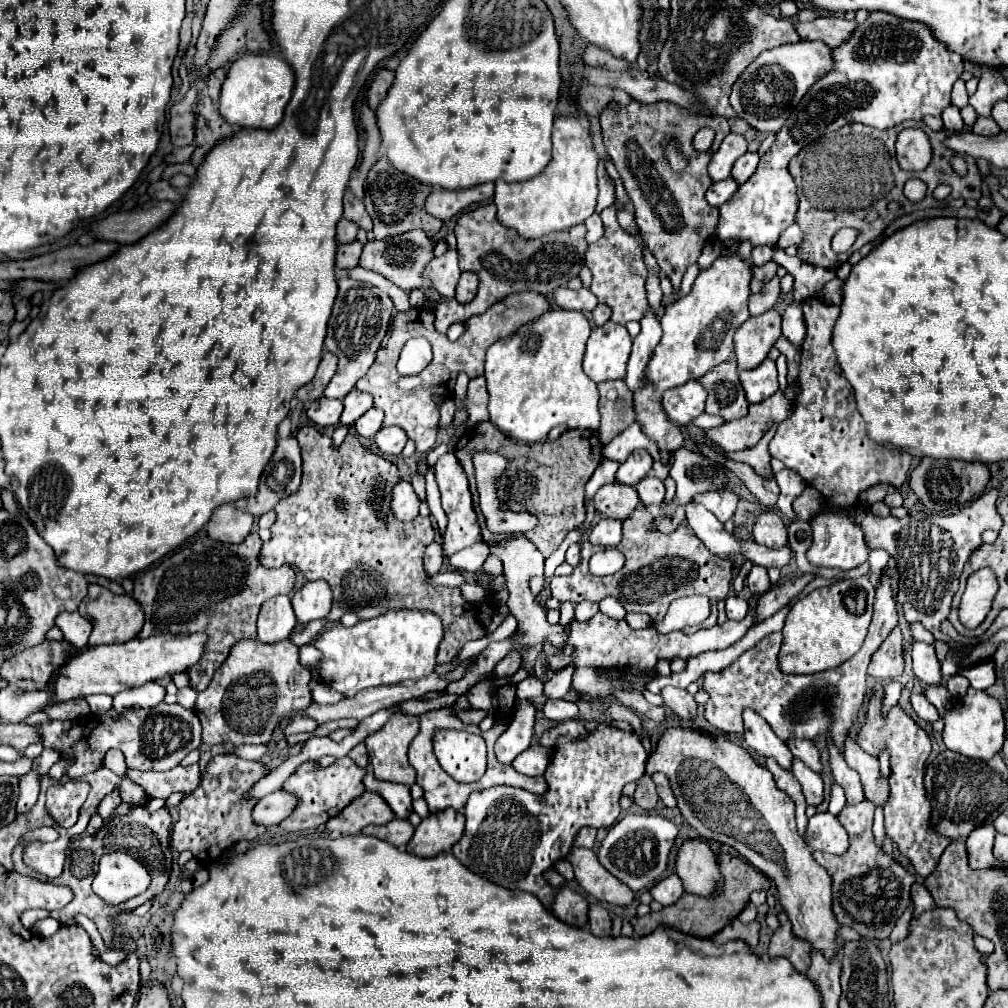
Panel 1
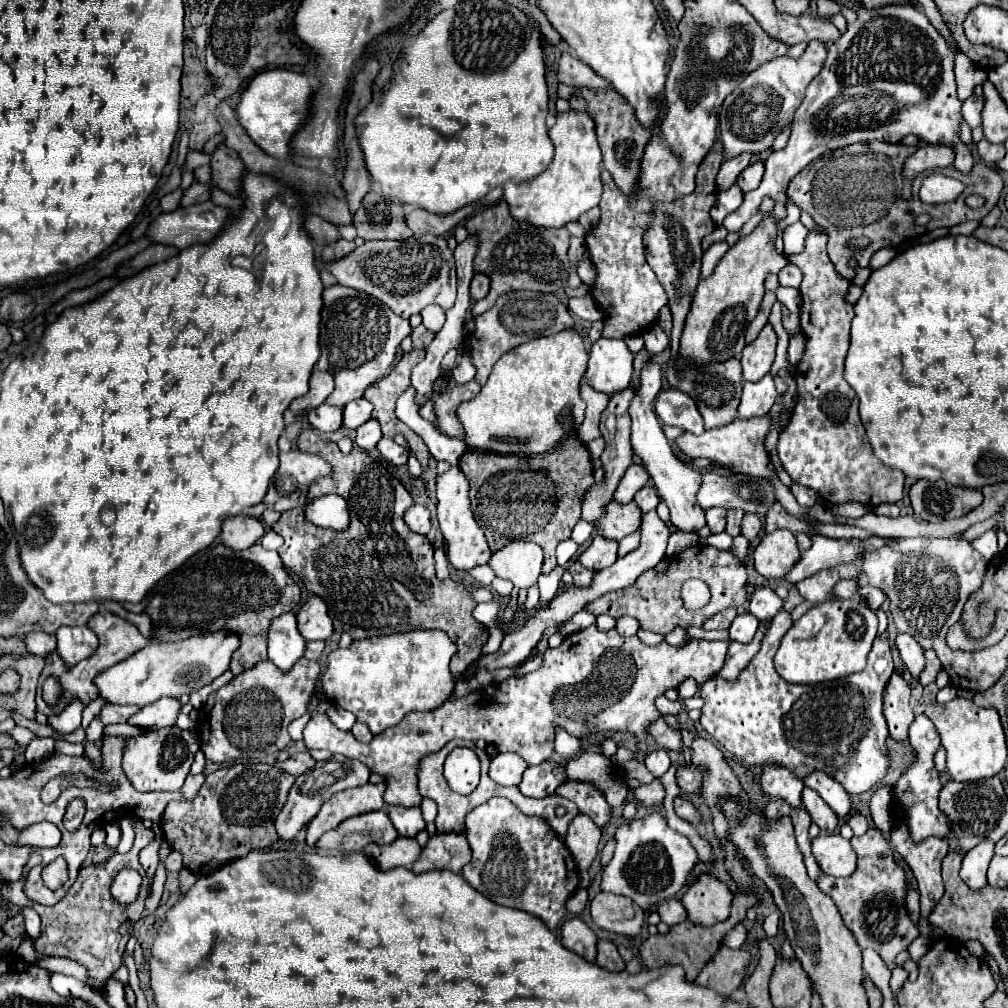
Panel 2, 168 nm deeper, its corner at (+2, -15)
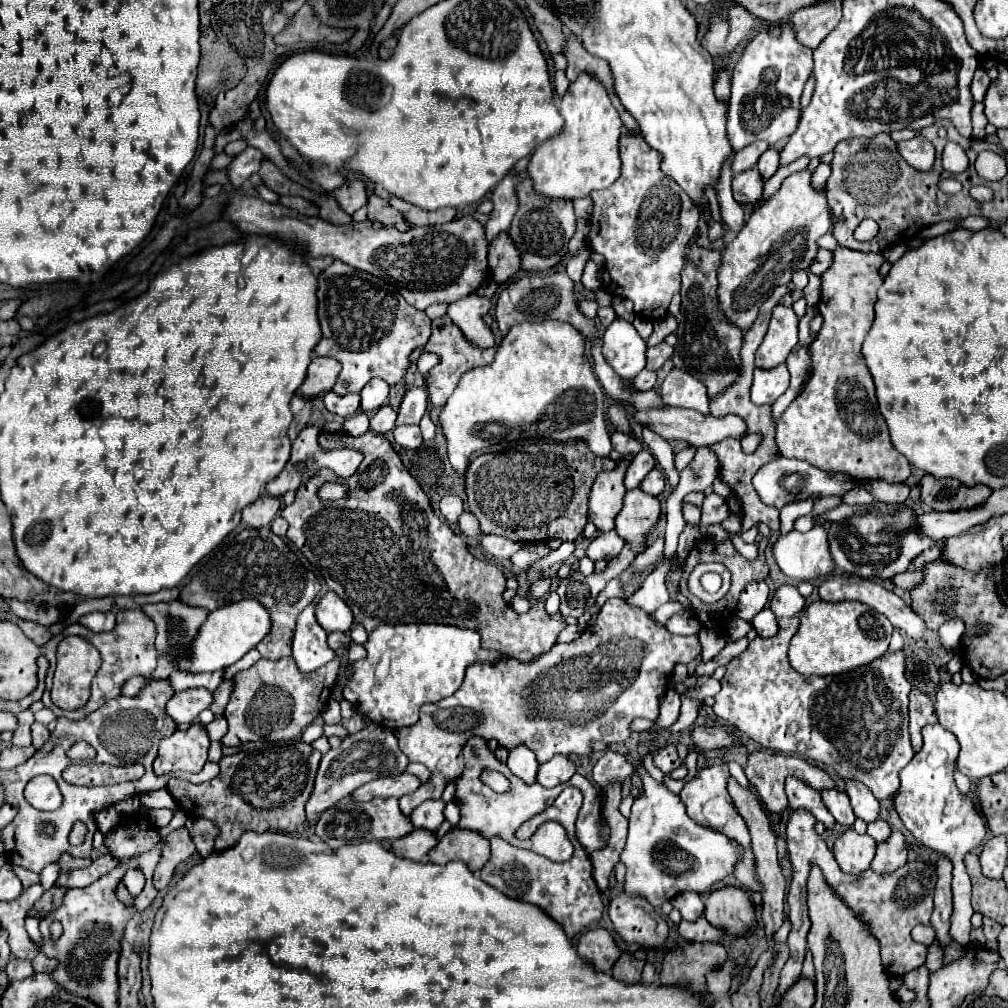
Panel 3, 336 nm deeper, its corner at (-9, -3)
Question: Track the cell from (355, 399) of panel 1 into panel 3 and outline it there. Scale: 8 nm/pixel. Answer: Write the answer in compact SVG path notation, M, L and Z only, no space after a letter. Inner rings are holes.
M371 379L361 391L361 409L365 413L373 413L385 403L387 397L389 397L389 385L381 379Z

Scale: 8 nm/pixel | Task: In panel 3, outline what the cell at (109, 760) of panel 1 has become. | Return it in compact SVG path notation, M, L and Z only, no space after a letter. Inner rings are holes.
M29 709L17 713L17 729L15 729L15 737L13 737L13 745L15 747L29 747L31 743L31 725L29 725Z

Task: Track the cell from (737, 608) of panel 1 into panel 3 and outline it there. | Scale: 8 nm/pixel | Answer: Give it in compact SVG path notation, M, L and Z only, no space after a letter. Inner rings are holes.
M765 607L761 613L757 613L751 621L753 621L753 627L757 629L757 633L761 637L773 637L779 631L777 617L773 615L773 611L769 607Z

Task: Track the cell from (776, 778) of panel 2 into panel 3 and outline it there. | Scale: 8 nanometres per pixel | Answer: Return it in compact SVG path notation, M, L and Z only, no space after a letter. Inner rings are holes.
M791 777L787 779L785 783L785 791L787 791L787 797L789 797L789 807L791 809L805 809L809 811L817 821L821 821L827 829L833 829L835 825L835 819L833 815L827 811L823 799L821 799L821 793L817 793L815 789L811 789L807 783Z

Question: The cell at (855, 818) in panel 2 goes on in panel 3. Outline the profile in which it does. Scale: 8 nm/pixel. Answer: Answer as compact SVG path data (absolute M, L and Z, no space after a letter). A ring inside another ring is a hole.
M877 819L875 823L869 823L869 829L867 829L867 833L869 833L877 843L889 839L889 831L891 831L891 827L889 827L883 819Z

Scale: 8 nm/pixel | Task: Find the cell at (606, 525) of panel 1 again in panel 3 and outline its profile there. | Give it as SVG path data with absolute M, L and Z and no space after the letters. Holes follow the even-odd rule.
M609 531L609 533L599 533L591 545L587 547L587 557L593 559L593 561L609 561L613 557L617 557L623 549L625 541L615 533L615 531Z

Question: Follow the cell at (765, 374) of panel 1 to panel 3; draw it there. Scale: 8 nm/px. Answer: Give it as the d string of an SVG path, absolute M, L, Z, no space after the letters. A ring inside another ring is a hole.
M785 365L773 369L755 369L751 385L751 401L755 405L773 405L789 387L789 371Z

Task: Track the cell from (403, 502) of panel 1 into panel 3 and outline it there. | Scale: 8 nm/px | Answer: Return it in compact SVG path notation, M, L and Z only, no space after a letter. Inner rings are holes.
M445 495L445 497L441 499L441 503L439 503L439 509L441 509L441 515L443 515L449 523L457 525L457 521L459 521L459 517L461 517L461 513L463 513L463 499L457 497L457 495Z

